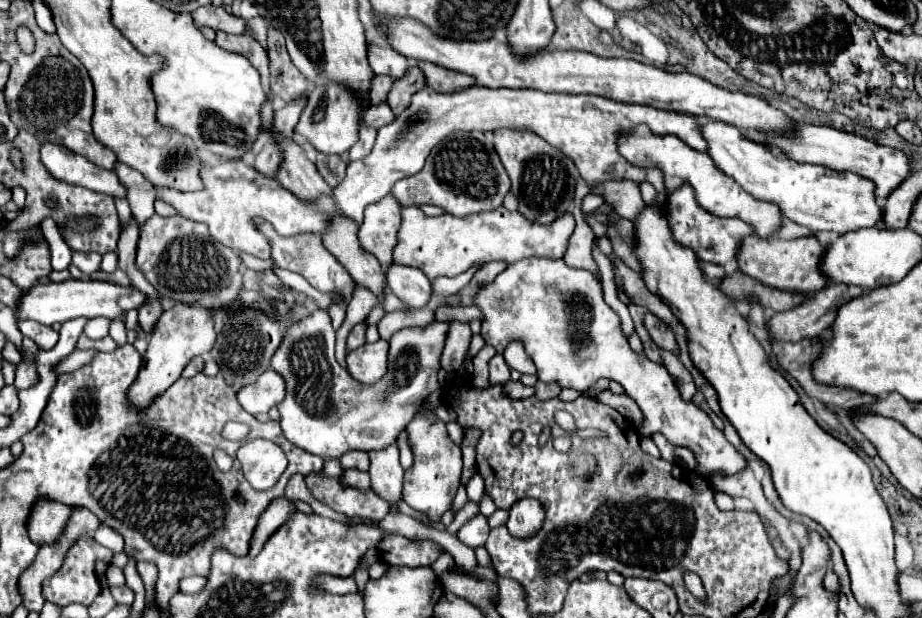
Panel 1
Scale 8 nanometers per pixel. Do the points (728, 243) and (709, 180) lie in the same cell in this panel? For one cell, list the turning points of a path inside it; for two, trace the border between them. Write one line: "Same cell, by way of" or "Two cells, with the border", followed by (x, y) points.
Two cells, with the border (667, 194), (672, 193), (681, 185), (692, 185), (697, 201), (707, 211), (719, 217), (738, 217), (740, 220), (750, 223), (754, 227), (755, 234)

